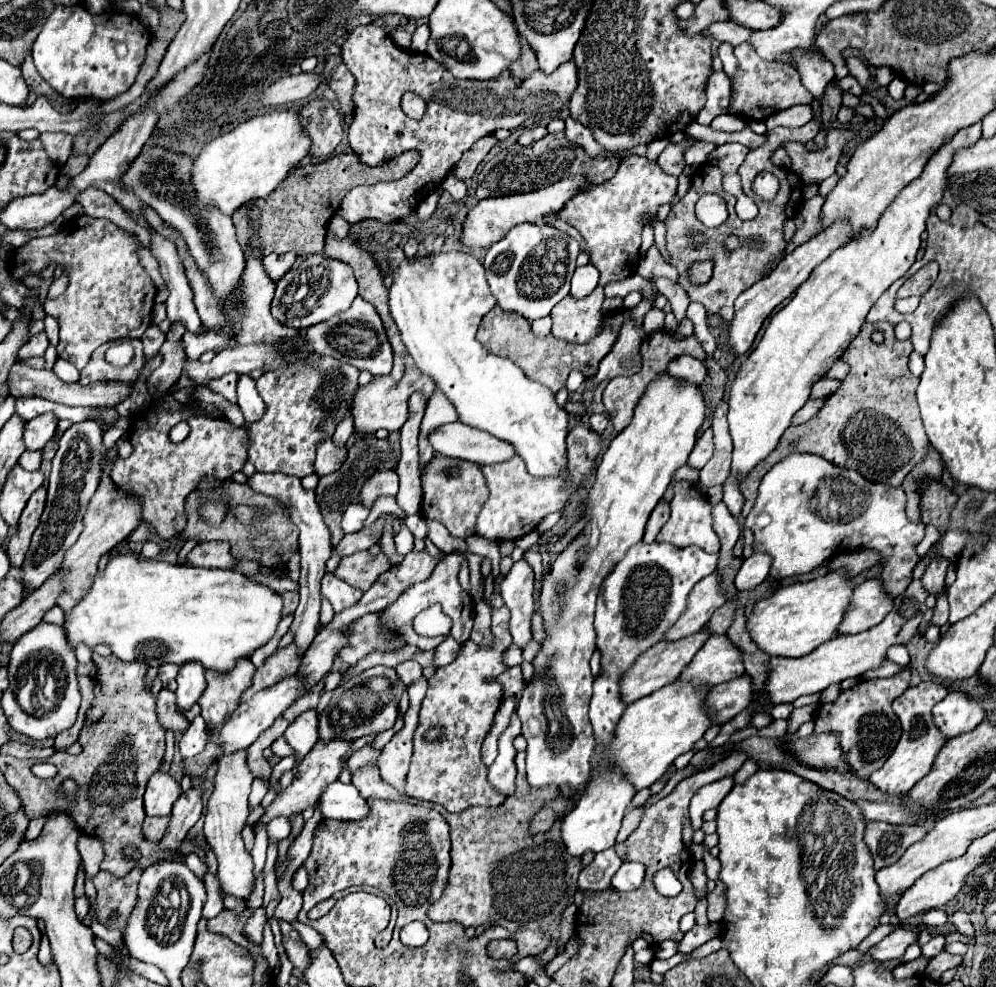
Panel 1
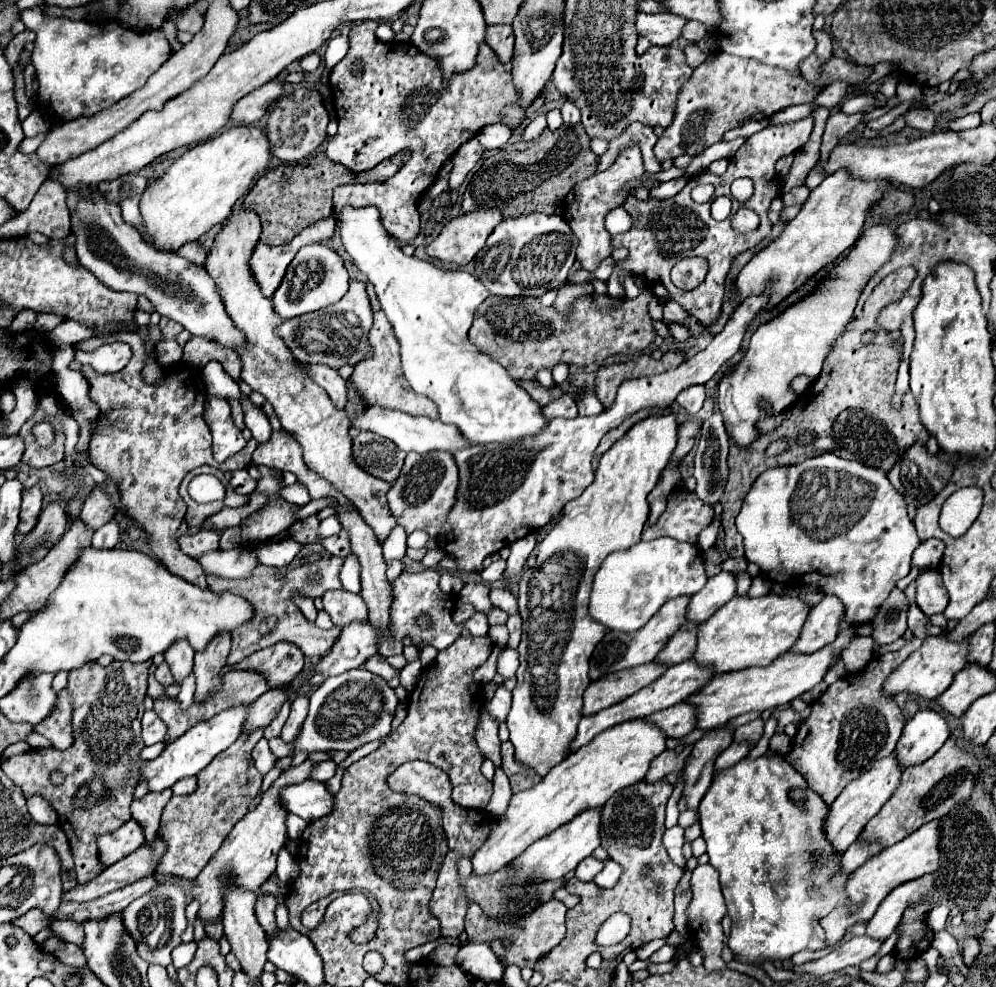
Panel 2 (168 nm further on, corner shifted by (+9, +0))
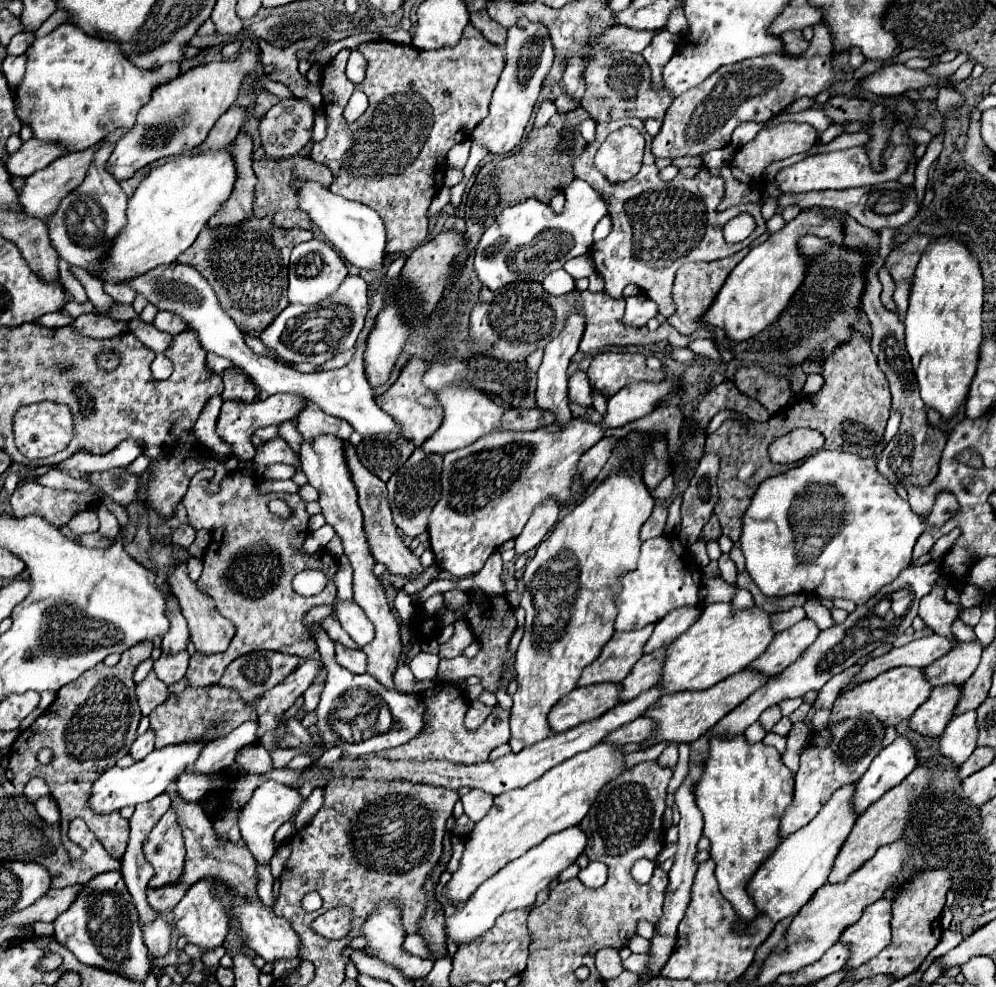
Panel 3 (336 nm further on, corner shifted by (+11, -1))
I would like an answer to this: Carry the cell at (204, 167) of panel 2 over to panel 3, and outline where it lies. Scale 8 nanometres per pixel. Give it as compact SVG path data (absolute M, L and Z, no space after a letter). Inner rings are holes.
M230 147L210 153L184 153L156 167L128 199L128 225L118 235L108 259L90 269L102 281L120 283L158 265L168 265L186 251L208 219L230 199L236 183L236 163Z

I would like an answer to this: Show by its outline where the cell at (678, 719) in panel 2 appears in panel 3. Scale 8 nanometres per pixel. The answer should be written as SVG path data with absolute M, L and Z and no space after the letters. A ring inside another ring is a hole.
M640 717L632 723L626 723L624 727L616 729L614 733L610 733L604 741L614 743L614 745L626 745L626 743L642 743L646 739L650 739L650 735L656 729L656 721L650 717Z

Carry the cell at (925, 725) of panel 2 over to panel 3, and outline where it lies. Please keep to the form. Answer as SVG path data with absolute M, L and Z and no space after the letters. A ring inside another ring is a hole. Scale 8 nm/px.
M896 737L872 761L868 771L858 779L854 803L858 811L868 809L888 789L898 785L918 765L918 749L908 737Z

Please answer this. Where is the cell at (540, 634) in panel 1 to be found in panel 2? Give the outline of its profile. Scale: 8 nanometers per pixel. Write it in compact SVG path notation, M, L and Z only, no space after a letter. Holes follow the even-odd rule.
M506 588L491 589L489 598L493 606L502 609L509 615L519 612L517 598Z

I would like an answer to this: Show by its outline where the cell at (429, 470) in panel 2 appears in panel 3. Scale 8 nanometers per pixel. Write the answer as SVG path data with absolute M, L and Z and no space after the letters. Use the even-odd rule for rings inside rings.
M416 447L414 453L408 457L408 461L390 477L388 481L390 509L394 515L394 523L398 525L402 535L416 537L428 531L428 515L440 501L442 493L440 475L442 475L442 455L426 453L422 447Z

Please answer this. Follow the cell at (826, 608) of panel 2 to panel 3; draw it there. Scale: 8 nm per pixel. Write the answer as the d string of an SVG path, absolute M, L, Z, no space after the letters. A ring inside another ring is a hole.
M804 617L794 627L780 631L770 643L768 653L764 653L760 659L756 659L756 663L752 663L752 669L764 671L764 675L770 677L782 673L788 665L802 657L802 653L816 641L818 633L818 625L812 619Z

